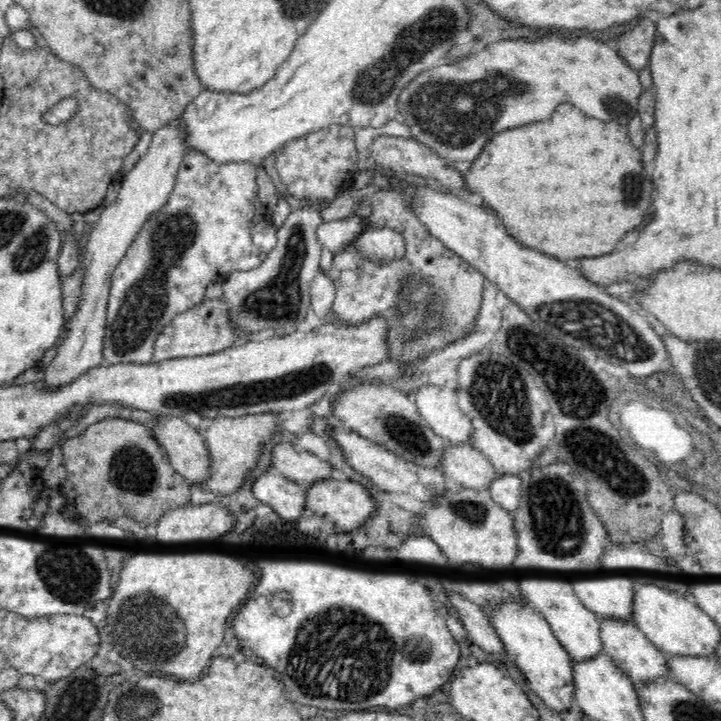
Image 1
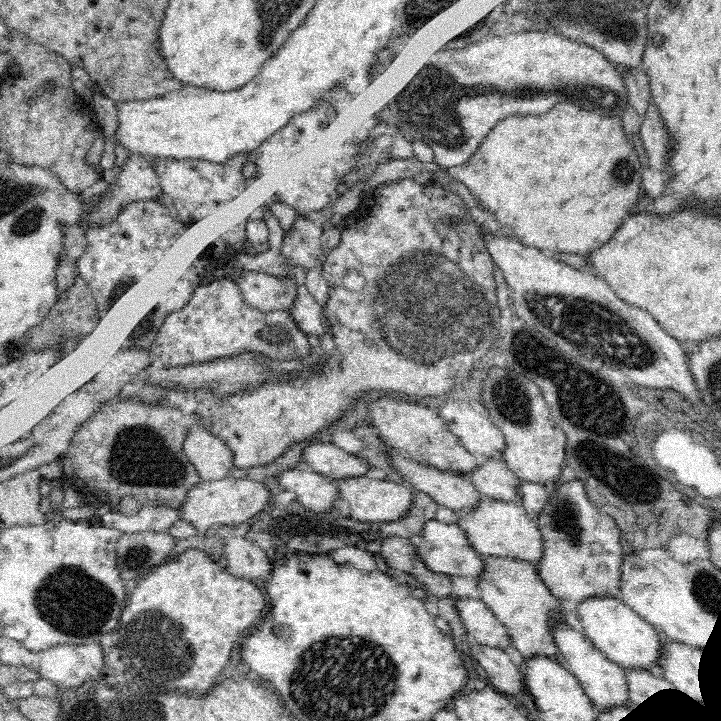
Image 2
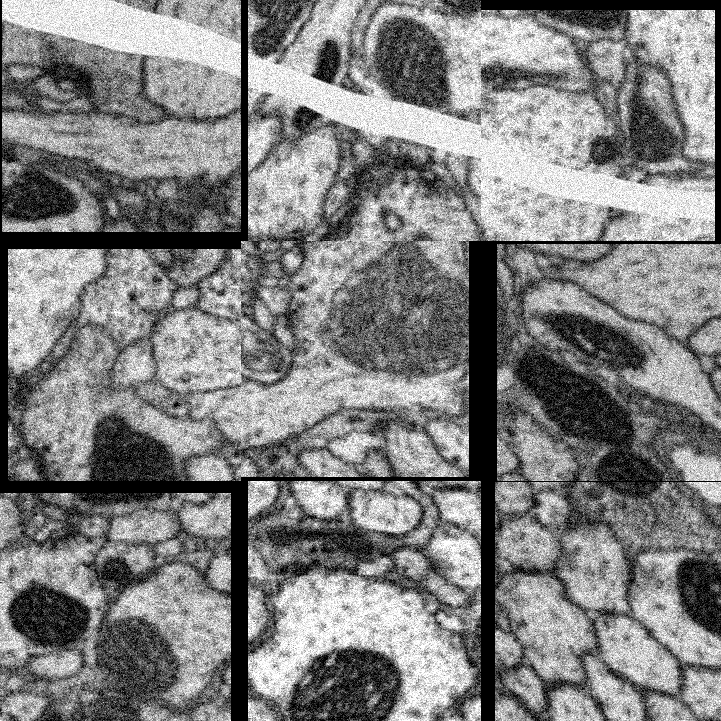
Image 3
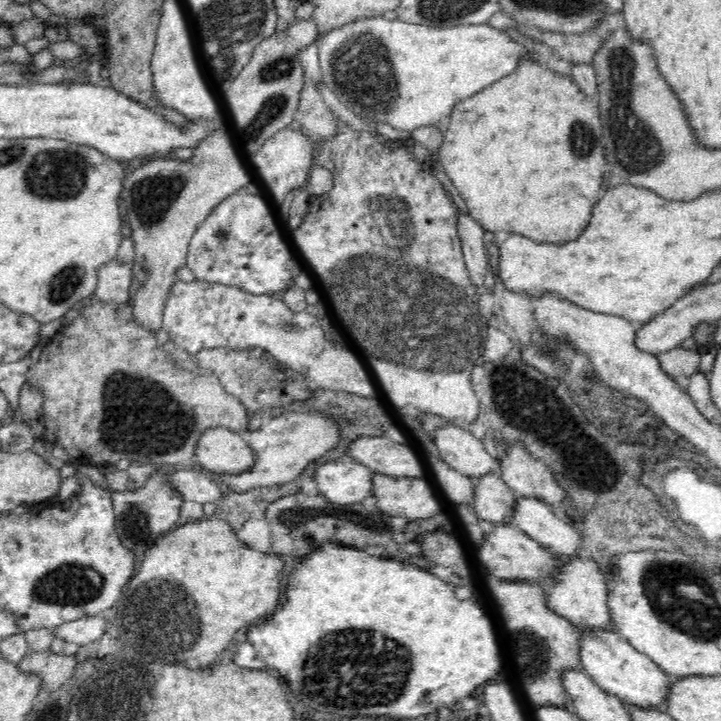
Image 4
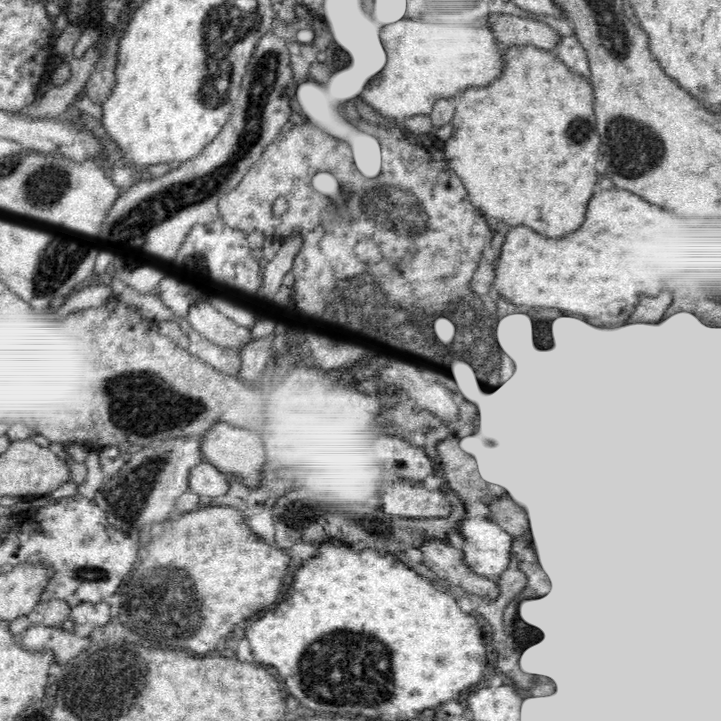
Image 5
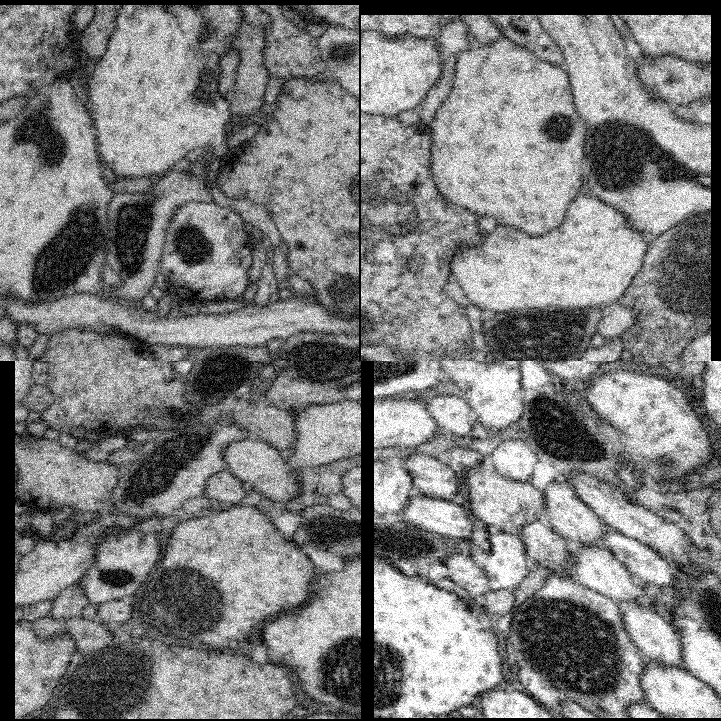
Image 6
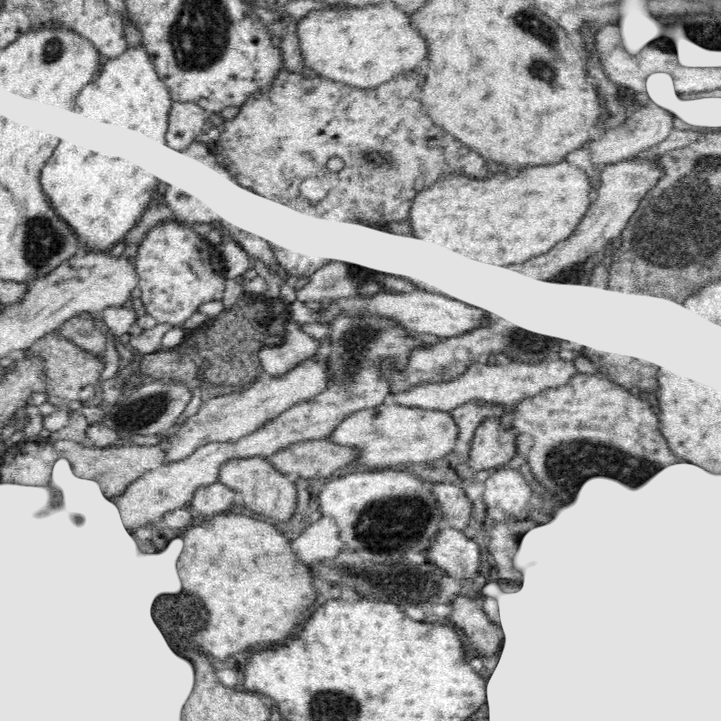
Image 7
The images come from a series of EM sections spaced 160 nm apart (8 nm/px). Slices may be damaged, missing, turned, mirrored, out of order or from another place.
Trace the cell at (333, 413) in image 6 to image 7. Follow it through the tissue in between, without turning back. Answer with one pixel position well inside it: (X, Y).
(389, 435)

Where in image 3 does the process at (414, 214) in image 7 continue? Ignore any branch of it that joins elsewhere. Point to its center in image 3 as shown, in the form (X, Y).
(689, 259)

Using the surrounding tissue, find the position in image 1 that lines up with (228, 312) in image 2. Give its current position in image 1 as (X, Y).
(220, 315)

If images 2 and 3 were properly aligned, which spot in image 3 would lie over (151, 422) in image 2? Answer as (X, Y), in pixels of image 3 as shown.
(144, 443)

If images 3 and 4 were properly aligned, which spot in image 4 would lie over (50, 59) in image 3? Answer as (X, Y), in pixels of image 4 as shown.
(67, 38)

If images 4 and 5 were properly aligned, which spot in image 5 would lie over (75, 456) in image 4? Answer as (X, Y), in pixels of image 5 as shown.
(69, 454)

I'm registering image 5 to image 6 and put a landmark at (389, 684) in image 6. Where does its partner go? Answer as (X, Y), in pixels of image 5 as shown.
(378, 681)

